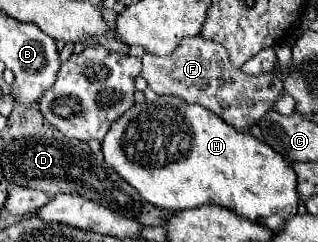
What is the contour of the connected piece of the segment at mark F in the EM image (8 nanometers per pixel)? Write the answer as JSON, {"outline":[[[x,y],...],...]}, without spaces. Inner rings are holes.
{"outline":[[[202,36],[184,38],[174,54],[156,56],[146,52],[142,58],[142,78],[160,96],[178,96],[186,102],[200,104],[234,126],[238,132],[250,132],[250,126],[258,126],[264,114],[272,112],[278,98],[284,96],[284,82],[276,74],[244,74],[232,66],[228,52],[218,42]]]}

